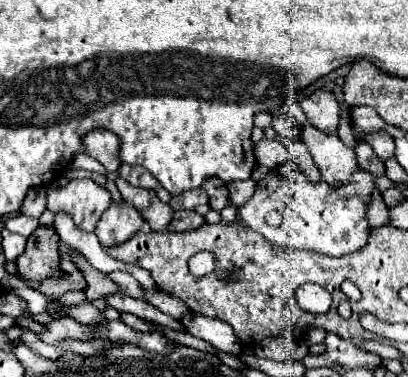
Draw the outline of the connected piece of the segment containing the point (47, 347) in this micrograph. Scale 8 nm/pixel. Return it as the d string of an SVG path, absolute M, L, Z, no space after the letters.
M24 332L24 336L22 336L22 340L26 342L26 346L30 348L30 350L34 350L34 352L38 352L40 356L44 356L44 358L50 358L50 360L56 360L56 358L62 358L62 352L54 346L54 344L44 344L44 342L40 342L40 340L36 340L36 336L32 334L32 332Z

